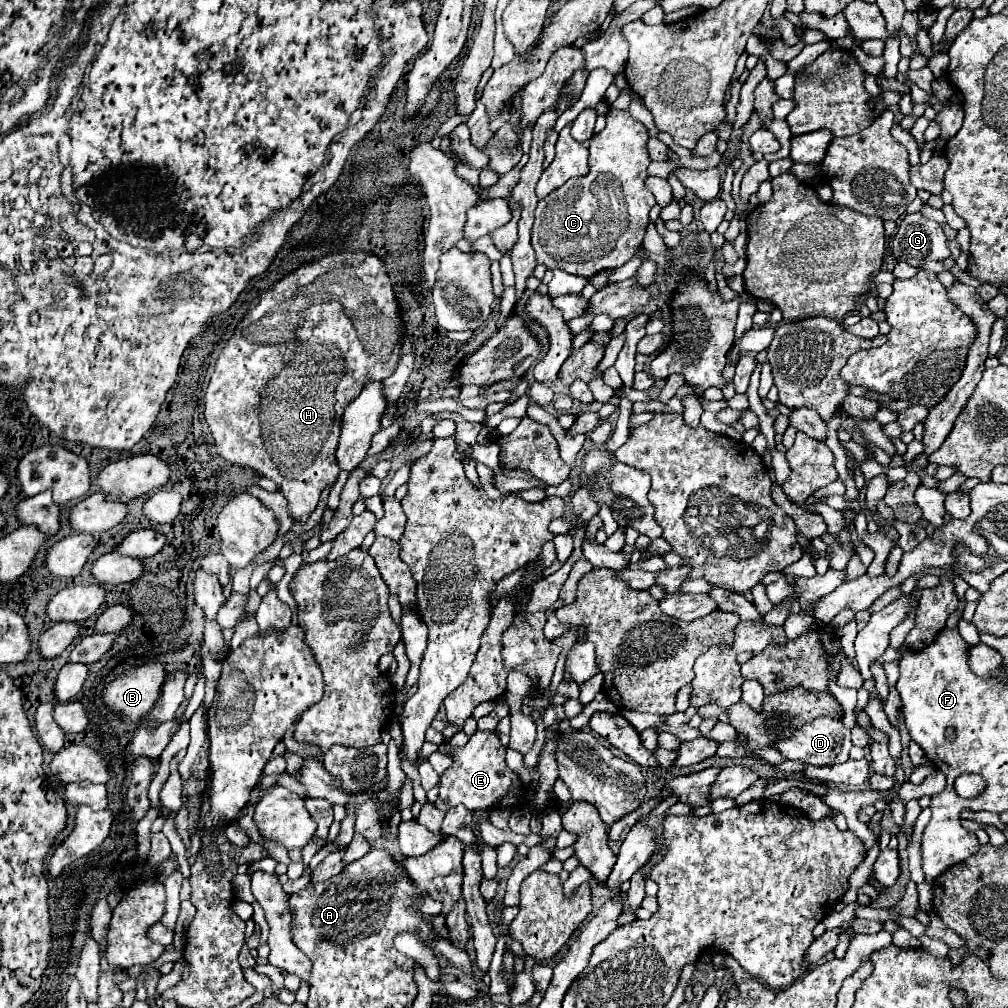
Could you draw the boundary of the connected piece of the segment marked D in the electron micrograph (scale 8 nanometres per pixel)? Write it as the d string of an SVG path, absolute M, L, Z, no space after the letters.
M816 718L794 732L792 738L780 740L776 748L788 758L814 766L832 766L848 760L852 748L850 730L842 720Z

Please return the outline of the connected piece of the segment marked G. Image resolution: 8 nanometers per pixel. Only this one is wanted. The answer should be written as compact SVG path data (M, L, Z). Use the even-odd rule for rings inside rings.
M920 212L906 214L890 238L890 252L898 262L920 266L928 260L946 260L950 250L942 226L924 218Z

